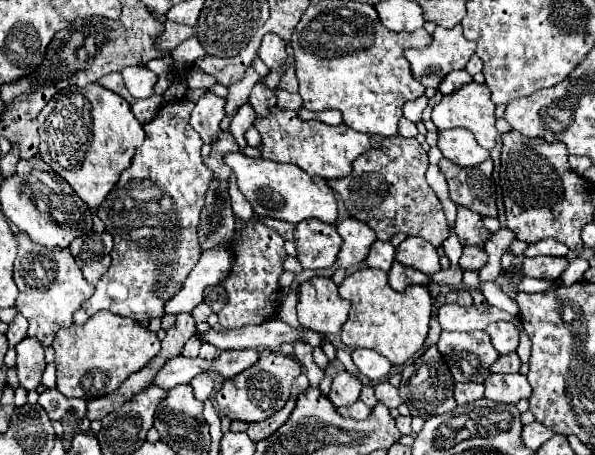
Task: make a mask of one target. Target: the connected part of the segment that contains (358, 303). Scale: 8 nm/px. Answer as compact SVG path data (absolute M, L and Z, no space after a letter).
M368 267L354 271L344 279L344 283L340 285L340 297L352 303L348 321L342 325L340 333L346 347L374 349L392 365L404 365L424 347L432 313L432 297L428 287L410 285L406 287L406 291L398 293L388 285L384 271Z

